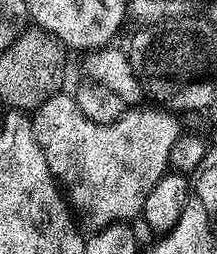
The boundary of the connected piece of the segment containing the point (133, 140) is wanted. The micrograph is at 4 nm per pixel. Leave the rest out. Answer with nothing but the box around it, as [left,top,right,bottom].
[31,92,183,228]

